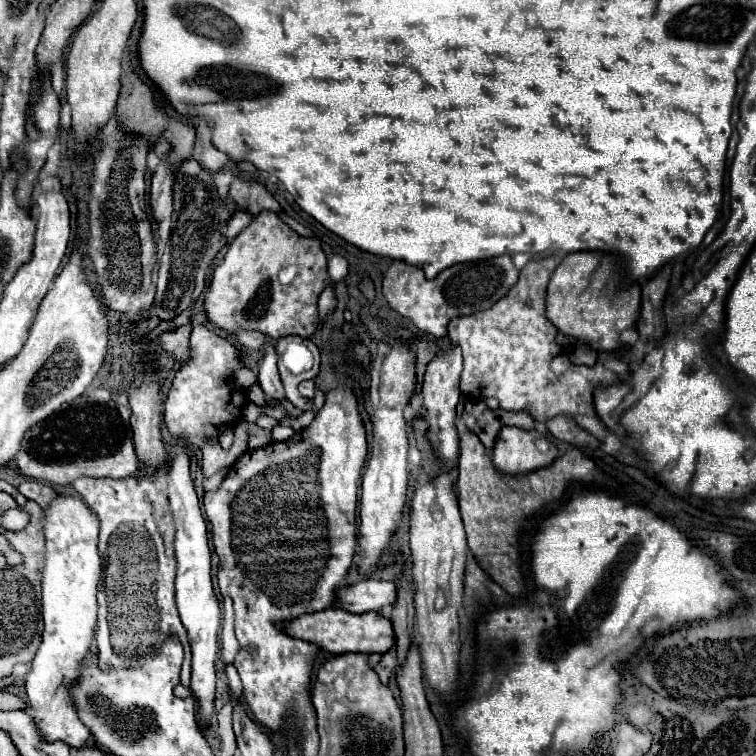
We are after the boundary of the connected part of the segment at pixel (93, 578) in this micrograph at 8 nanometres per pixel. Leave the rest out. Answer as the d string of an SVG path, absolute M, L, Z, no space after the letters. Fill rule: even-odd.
M58 495L44 509L44 535L46 535L46 557L42 571L42 617L44 617L44 633L38 653L32 661L32 669L26 677L26 693L30 701L30 715L34 725L44 741L62 741L74 749L82 749L90 737L90 731L78 721L74 713L68 689L78 677L80 661L84 659L96 625L96 591L100 583L102 559L98 555L98 533L100 521L98 515L82 501L78 495Z

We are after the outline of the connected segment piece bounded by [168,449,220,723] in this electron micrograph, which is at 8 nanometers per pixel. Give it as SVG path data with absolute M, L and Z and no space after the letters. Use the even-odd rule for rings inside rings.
M180 449L176 457L170 463L168 473L168 499L170 509L174 515L176 525L176 605L182 617L182 623L186 625L190 645L192 645L192 691L198 699L202 719L208 723L214 715L214 687L216 687L216 675L214 675L214 659L218 653L218 627L220 627L220 603L212 587L212 557L208 547L208 529L206 521L200 511L200 501L194 489L194 481L190 477L190 455L186 449Z

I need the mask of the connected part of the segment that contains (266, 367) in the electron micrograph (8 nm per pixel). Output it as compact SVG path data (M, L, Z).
M270 343L264 345L264 359L258 371L258 383L264 389L264 393L270 399L284 399L284 389L282 389L282 381L278 375L278 367L276 367L276 351Z

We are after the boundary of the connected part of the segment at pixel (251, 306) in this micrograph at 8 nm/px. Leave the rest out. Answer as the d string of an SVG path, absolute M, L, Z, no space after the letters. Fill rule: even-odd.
M262 211L228 245L224 259L214 269L212 283L204 293L204 311L216 327L228 333L234 333L234 329L256 329L272 339L286 335L312 337L318 327L318 297L328 283L326 255L320 241L298 235L278 213ZM290 265L296 267L296 275L284 285L278 275Z

